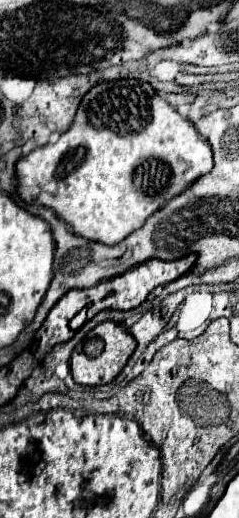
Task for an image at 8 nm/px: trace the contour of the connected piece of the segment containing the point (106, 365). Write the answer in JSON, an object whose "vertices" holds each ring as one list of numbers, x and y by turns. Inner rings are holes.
{"vertices":[[104,321,100,325,96,325,88,335,88,341,80,343,70,357,70,373,74,377,76,383,80,385,100,385,100,383,110,383,126,365,128,357,132,355,132,351,136,349,136,341,134,337,118,323,114,321],[94,339,102,339,102,341,94,341]]}

